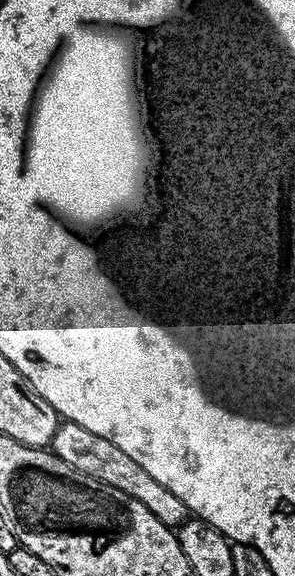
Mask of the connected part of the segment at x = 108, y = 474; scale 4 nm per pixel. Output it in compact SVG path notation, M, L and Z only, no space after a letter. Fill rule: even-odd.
M61 421L52 437L50 449L53 454L66 460L70 468L102 484L110 484L110 488L118 488L118 492L126 492L126 496L134 496L134 500L146 504L146 508L150 508L150 512L154 512L154 516L158 516L162 524L176 528L190 516L186 504L182 504L182 500L178 500L178 496L174 496L174 492L166 488L166 484L158 484L158 480L154 480L154 476L150 476L146 468L142 468L142 464L130 460L130 456L126 456L126 452L122 452L118 444L110 444L106 436L98 436L90 432L90 428L82 428L82 424Z

